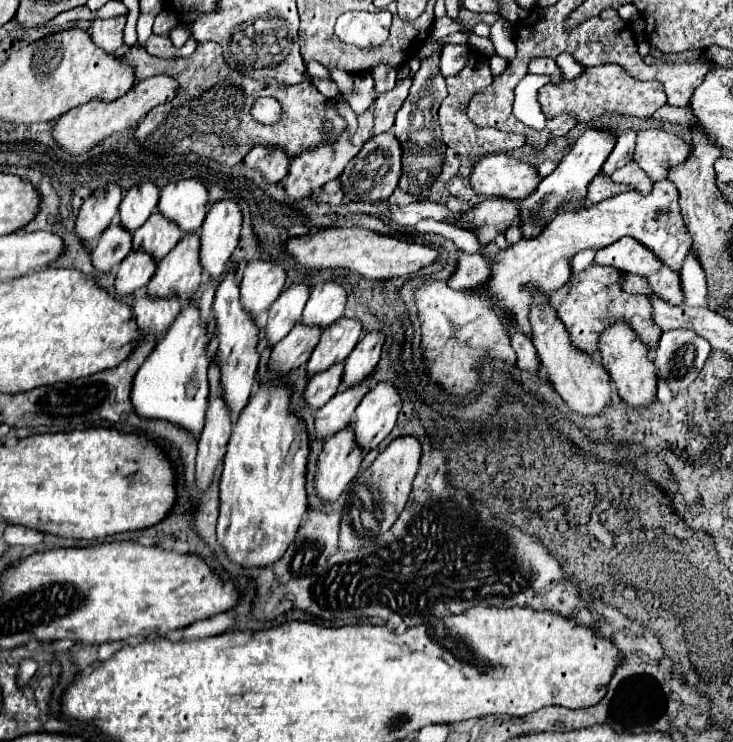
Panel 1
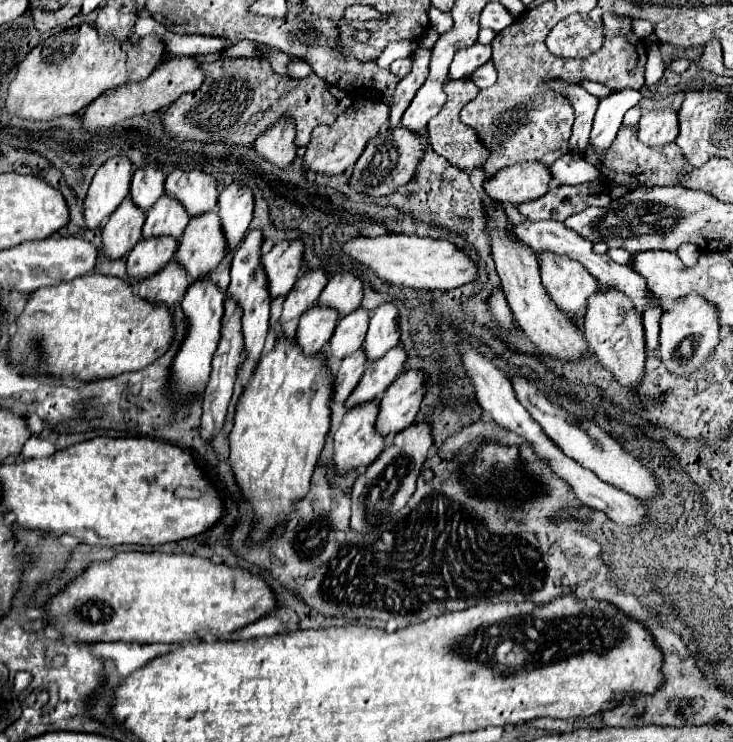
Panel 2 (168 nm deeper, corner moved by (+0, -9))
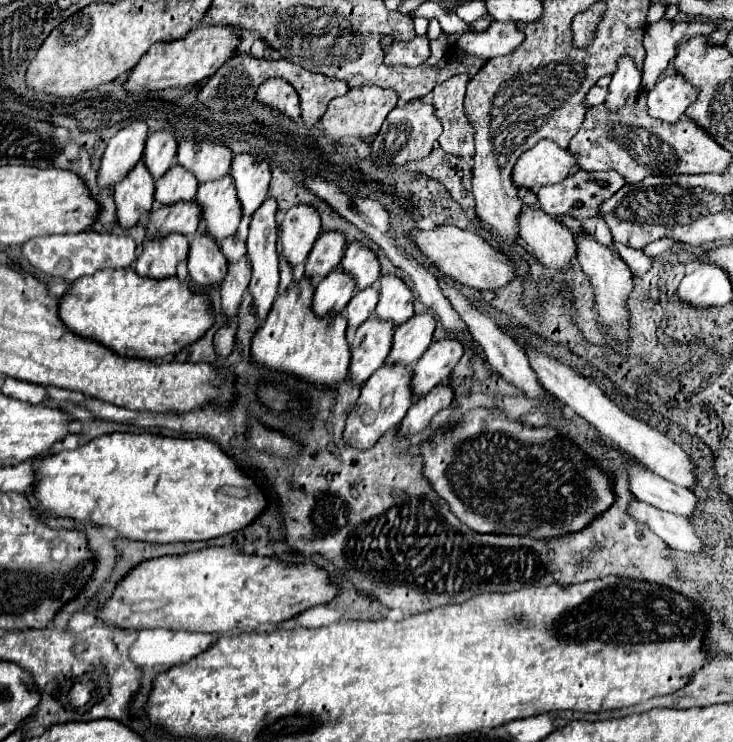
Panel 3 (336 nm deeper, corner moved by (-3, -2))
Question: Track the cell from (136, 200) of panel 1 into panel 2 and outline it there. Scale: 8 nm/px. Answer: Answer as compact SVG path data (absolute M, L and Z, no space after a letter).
M156 167L138 169L130 183L130 197L144 213L164 195L164 173Z

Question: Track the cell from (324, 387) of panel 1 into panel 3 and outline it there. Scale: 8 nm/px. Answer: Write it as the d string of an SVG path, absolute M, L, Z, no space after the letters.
M371 316L355 330L351 340L351 376L355 384L363 384L379 366L385 364L391 350L391 336L395 324L389 320L377 320Z

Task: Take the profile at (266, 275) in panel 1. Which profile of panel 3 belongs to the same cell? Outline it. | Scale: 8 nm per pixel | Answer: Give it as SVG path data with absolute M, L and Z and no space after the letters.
M307 204L293 206L285 220L283 220L283 232L281 232L281 246L283 256L291 266L297 266L303 262L317 236L321 234L321 216L317 208Z

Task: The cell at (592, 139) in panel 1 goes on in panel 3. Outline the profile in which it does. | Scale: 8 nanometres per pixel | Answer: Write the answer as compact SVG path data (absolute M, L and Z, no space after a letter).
M619 56L617 60L617 68L613 72L613 80L609 84L609 96L607 96L607 106L611 110L617 110L619 106L623 106L623 102L627 100L629 94L637 92L641 86L641 72L637 70L635 62L629 56Z

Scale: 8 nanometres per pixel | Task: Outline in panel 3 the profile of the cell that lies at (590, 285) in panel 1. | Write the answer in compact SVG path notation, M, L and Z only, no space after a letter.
M523 206L521 214L519 214L519 238L523 238L533 254L537 256L537 260L549 268L569 268L571 266L571 258L575 256L575 236L571 234L571 230L565 224L559 224L559 220L555 220L555 216L545 214L541 208L531 208L531 206Z

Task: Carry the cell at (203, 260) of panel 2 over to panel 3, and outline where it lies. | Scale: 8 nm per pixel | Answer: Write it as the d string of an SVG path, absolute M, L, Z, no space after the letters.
M231 174L223 180L199 184L195 200L203 206L203 220L207 222L207 232L221 242L237 232L241 222L239 198L235 196L235 184L231 184Z

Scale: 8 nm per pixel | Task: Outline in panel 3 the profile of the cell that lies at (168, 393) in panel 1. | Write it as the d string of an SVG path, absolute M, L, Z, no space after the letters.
M203 232L191 240L187 264L189 264L189 280L199 286L221 284L221 280L227 274L227 260L219 244L215 244L211 236L203 236Z

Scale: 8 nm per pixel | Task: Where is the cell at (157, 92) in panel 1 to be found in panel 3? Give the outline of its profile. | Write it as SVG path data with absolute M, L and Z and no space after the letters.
M199 24L189 34L179 40L169 40L163 44L153 44L149 52L131 70L125 86L131 92L143 90L165 90L171 86L187 86L193 82L203 82L213 76L235 52L241 38L241 28L211 28L211 24Z

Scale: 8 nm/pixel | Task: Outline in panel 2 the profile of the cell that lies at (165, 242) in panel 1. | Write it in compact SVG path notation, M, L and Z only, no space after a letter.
M162 195L156 205L146 213L146 223L142 227L142 237L172 237L180 239L184 233L184 227L188 225L188 213L184 207L180 207L178 201L170 199L168 195Z

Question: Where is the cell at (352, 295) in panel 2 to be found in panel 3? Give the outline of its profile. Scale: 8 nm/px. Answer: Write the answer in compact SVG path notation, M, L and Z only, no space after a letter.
M351 242L347 246L347 252L339 268L357 280L357 290L369 288L375 280L381 278L381 266L379 266L377 254L361 242Z

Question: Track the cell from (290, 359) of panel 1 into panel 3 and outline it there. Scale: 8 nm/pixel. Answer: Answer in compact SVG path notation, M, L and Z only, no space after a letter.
M337 268L317 284L313 310L319 316L341 312L349 304L353 294L355 294L355 282L351 280L351 276L345 276L341 268Z

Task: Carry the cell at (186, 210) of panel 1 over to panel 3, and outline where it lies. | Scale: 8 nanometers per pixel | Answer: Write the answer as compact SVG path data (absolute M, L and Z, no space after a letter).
M185 138L179 142L177 150L177 162L191 170L199 182L215 180L231 172L231 160L233 152L227 146L207 142L207 140L195 140Z

